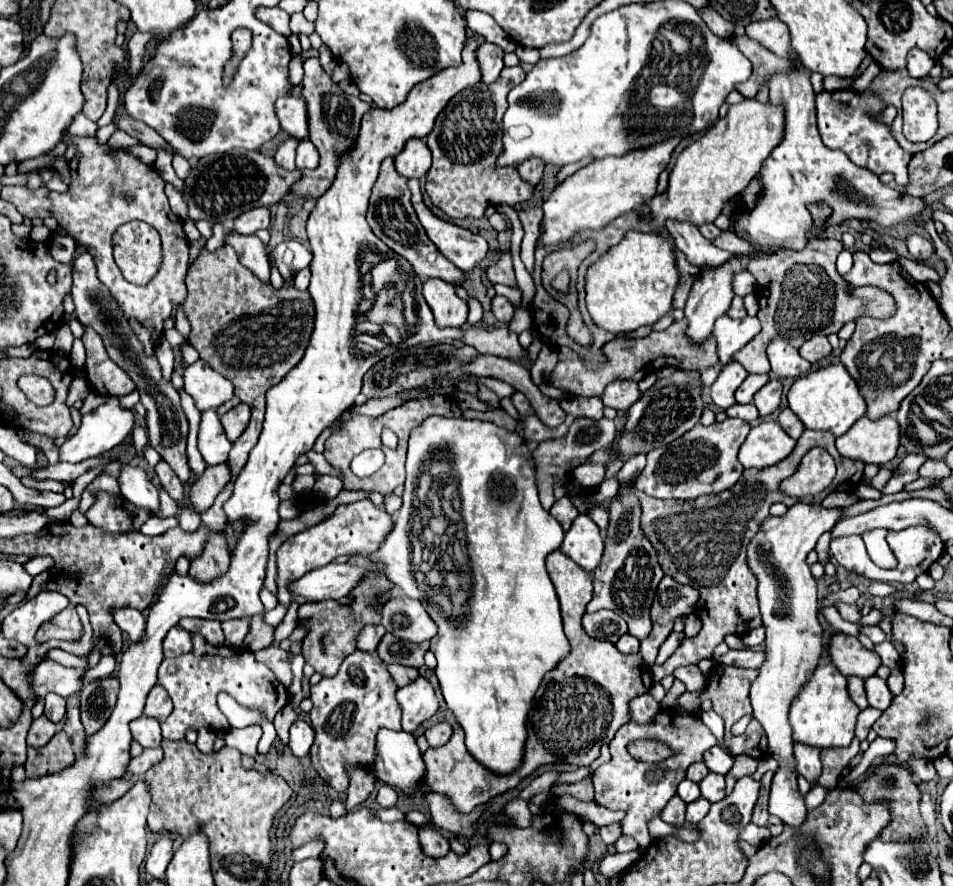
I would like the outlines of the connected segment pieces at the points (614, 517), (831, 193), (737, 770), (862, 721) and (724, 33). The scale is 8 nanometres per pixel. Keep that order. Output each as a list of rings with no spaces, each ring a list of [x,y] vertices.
[[[634,479],[620,485],[622,499],[618,503],[612,503],[610,507],[610,527],[604,539],[606,549],[604,549],[600,565],[594,569],[594,575],[592,575],[594,597],[588,603],[586,611],[594,613],[598,609],[614,609],[628,623],[628,633],[638,639],[644,639],[652,629],[650,607],[652,607],[652,599],[656,595],[658,583],[664,577],[664,573],[658,565],[654,547],[650,545],[650,541],[644,537],[640,529],[640,503],[630,493],[632,485],[634,485]]]
[[[798,65],[786,75],[774,75],[770,79],[770,103],[784,107],[784,137],[766,157],[764,167],[758,173],[760,193],[750,211],[730,219],[728,231],[738,237],[748,235],[750,245],[756,251],[768,249],[792,249],[802,251],[808,243],[808,231],[812,229],[812,215],[808,205],[828,205],[832,215],[824,221],[824,227],[840,225],[848,219],[866,219],[882,227],[896,227],[916,223],[922,211],[928,207],[924,199],[904,195],[890,185],[884,185],[876,175],[858,167],[842,151],[824,147],[816,129],[814,89],[810,85],[810,71]]]
[[[739,755],[734,757],[734,763],[728,775],[739,779],[745,775],[752,775],[757,769],[757,760],[747,755]]]
[[[872,707],[860,711],[858,721],[856,721],[856,737],[858,737],[860,741],[864,741],[864,739],[868,737],[868,731],[872,729],[874,721],[876,721],[880,715],[882,715],[882,713],[880,713],[878,709],[872,709]]]
[[[698,9],[698,15],[706,21],[706,25],[710,27],[710,31],[714,35],[720,35],[720,37],[732,37],[734,33],[734,25],[726,19],[722,19],[718,13],[714,13],[712,9]]]

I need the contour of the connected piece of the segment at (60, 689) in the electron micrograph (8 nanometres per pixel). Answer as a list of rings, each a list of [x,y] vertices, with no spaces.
[[[42,661],[28,671],[30,689],[34,691],[36,697],[44,697],[50,691],[68,697],[82,687],[80,685],[82,675],[84,669],[68,669],[54,661]]]

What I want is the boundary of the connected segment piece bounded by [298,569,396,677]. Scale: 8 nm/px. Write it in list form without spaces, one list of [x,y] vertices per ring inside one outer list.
[[[366,571],[366,579],[362,579],[362,583],[358,583],[358,587],[354,587],[354,591],[350,591],[350,595],[346,599],[350,599],[350,603],[344,601],[318,601],[318,603],[304,603],[298,607],[298,627],[304,627],[308,633],[302,641],[302,657],[306,659],[308,665],[314,667],[316,673],[320,673],[322,677],[332,677],[338,673],[340,663],[344,661],[346,655],[350,655],[356,649],[356,639],[360,635],[360,631],[364,629],[364,625],[378,625],[382,619],[382,603],[376,603],[378,597],[392,593],[394,591],[394,583],[390,583],[390,579],[386,579],[386,575],[382,575],[382,571]]]

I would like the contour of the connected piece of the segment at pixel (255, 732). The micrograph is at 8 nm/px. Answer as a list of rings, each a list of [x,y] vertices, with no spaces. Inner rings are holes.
[[[258,725],[244,727],[244,729],[230,729],[224,735],[224,743],[228,747],[238,749],[242,755],[254,757],[257,755],[257,745],[262,736],[262,729]]]

